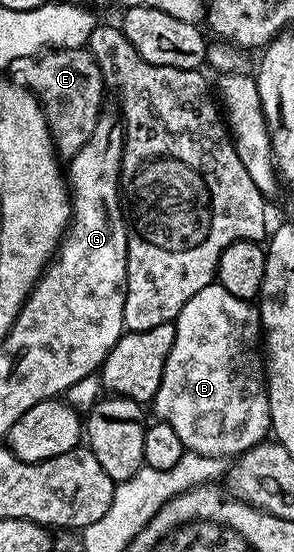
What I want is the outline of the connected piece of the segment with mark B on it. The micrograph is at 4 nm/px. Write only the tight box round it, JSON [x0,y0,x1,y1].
[152,282,271,458]

